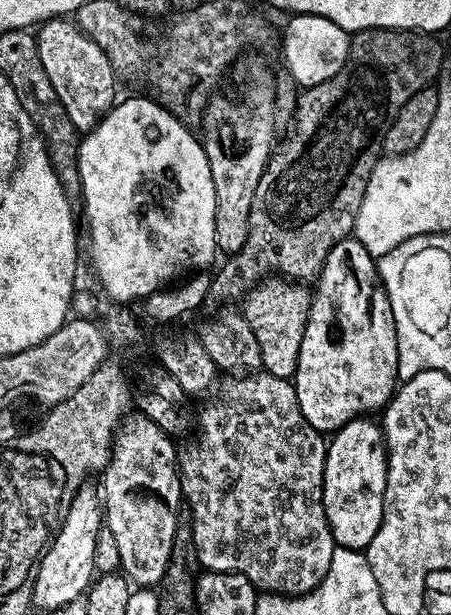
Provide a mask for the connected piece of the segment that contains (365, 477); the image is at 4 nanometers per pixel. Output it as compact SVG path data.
M357 419L346 423L331 434L326 445L328 454L324 460L324 510L333 542L341 549L367 550L368 544L378 535L378 527L384 514L384 492L388 462L384 435L379 424L372 419Z

